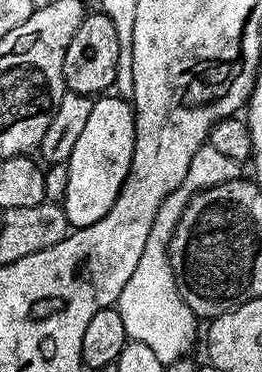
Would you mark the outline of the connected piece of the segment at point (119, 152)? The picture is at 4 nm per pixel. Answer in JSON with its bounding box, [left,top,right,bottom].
[63,96,137,227]

